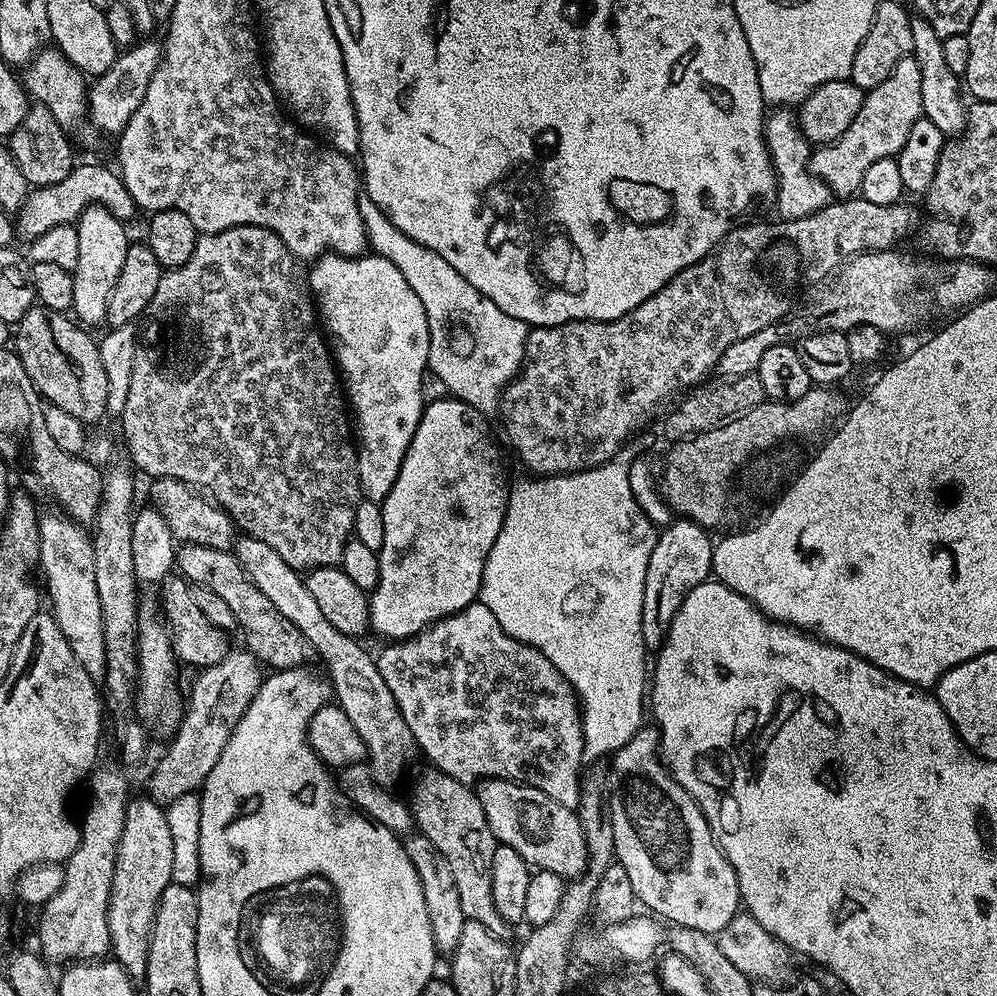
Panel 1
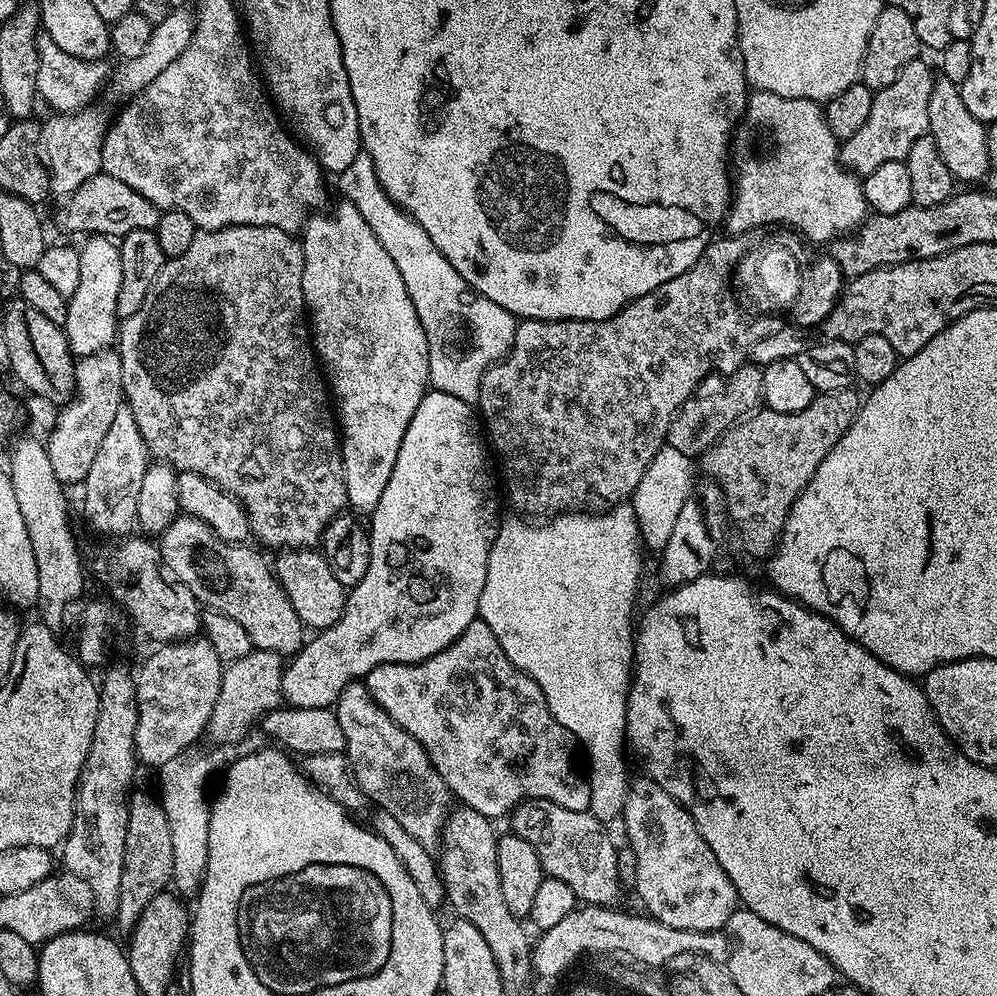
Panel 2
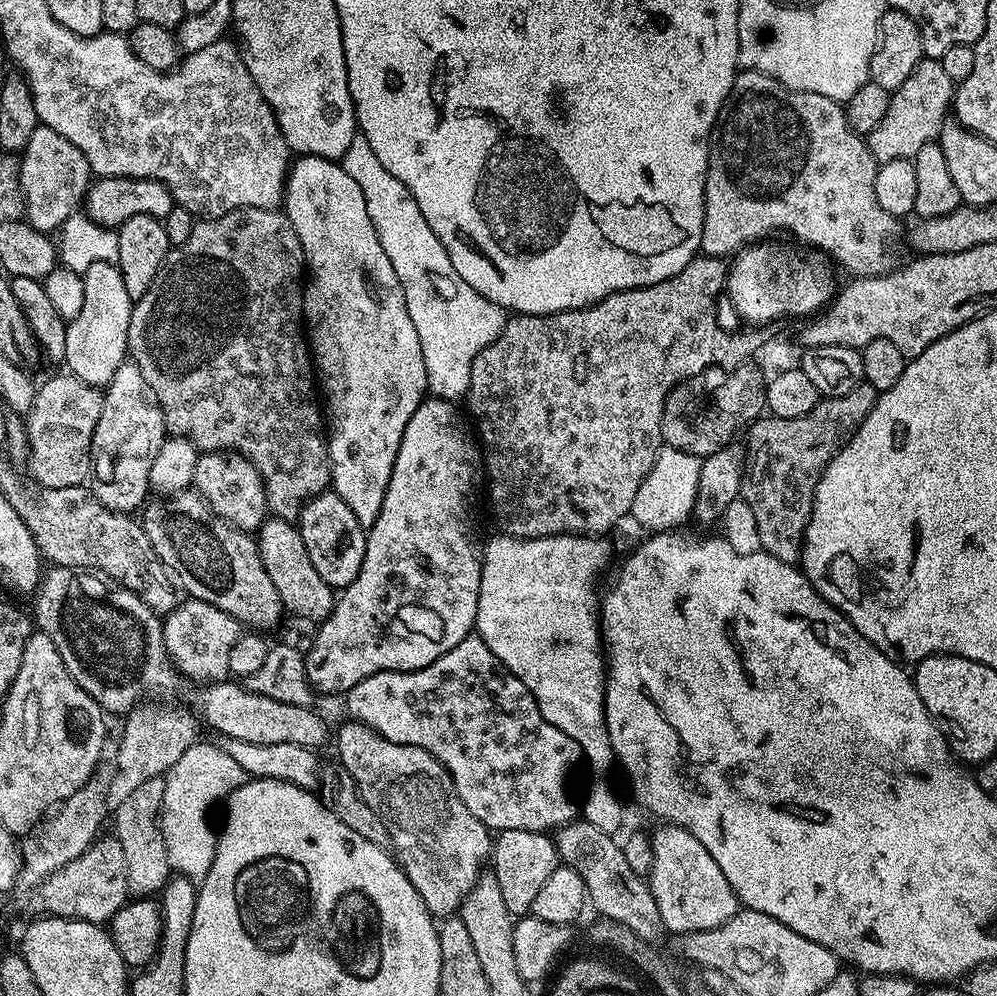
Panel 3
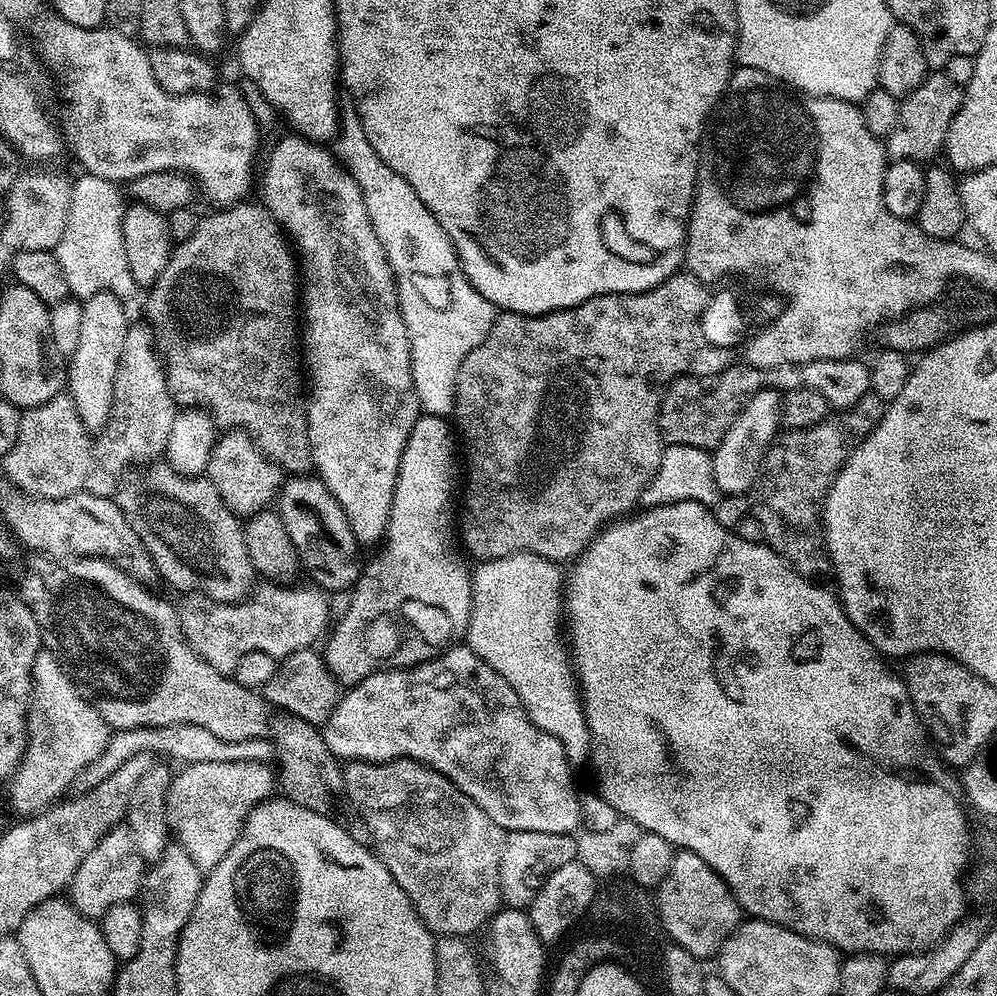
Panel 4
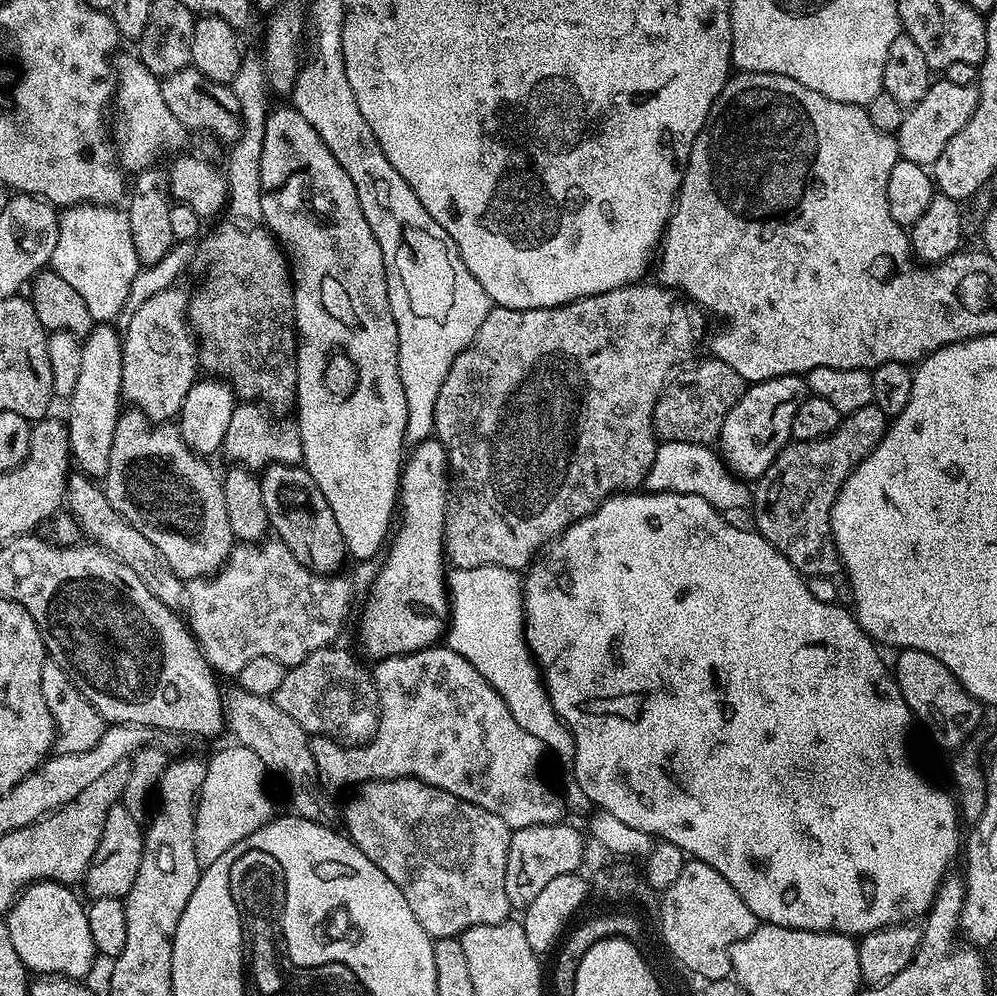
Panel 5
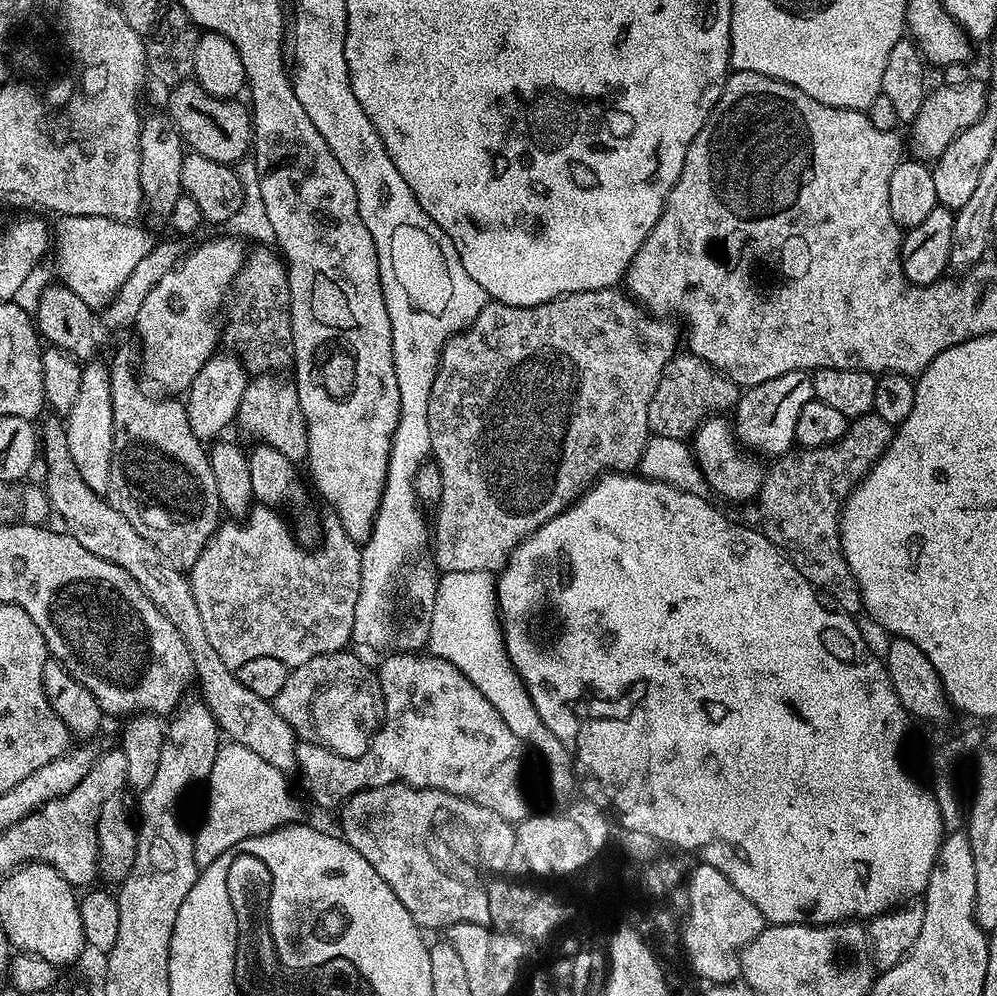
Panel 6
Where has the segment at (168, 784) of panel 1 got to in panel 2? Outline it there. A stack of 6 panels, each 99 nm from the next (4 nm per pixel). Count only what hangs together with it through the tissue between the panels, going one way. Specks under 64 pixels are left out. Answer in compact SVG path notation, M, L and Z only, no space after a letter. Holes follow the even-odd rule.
M257 648L238 662L224 664L222 682L218 690L218 700L208 719L206 736L213 745L229 746L236 744L252 728L252 722L263 717L264 713L279 708L282 704L284 691L282 678L284 677L285 661L277 652Z

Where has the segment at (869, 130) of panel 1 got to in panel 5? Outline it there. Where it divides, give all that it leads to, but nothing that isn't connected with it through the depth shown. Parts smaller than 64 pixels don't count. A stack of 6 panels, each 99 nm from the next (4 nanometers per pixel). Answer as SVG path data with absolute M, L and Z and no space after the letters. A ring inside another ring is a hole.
M937 79L929 86L926 98L905 111L902 126L894 133L896 144L900 148L900 159L925 166L933 164L938 154L946 150L946 142L950 142L950 138L954 138L954 134L958 134L958 130L962 130L962 126L970 122L974 106L978 106L976 84L957 86L949 80Z

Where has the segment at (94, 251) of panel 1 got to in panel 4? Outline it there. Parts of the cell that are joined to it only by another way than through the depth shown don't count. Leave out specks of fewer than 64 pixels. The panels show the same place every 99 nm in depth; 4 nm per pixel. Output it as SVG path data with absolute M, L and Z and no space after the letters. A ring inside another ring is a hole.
M96 293L85 299L83 305L78 350L74 350L66 364L66 392L71 396L85 429L96 434L106 426L112 413L114 374L118 370L118 358L122 354L122 342L126 342L130 319L124 313L125 301L113 293Z

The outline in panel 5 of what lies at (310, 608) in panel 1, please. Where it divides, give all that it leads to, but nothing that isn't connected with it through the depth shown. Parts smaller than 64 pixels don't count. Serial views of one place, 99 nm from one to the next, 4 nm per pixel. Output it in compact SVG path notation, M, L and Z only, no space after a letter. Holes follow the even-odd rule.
M403 776L400 780L367 780L352 794L344 808L348 839L356 843L358 850L362 850L362 854L366 854L366 858L370 858L370 862L374 862L374 866L378 866L398 890L402 890L402 898L410 902L414 918L422 922L422 930L426 930L429 936L459 937L470 926L502 924L509 919L506 858L513 829L502 822L498 814L490 814L490 810L430 786L415 776Z

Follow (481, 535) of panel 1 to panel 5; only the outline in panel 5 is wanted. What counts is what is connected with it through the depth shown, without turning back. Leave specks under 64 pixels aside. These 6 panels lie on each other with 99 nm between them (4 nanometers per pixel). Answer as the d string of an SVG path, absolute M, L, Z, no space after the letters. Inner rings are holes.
M438 439L423 440L407 453L402 465L398 497L400 529L397 532L395 529L387 545L384 565L368 592L364 613L360 616L360 644L372 655L373 661L431 648L439 645L445 635L450 623L444 555L449 491L448 451Z

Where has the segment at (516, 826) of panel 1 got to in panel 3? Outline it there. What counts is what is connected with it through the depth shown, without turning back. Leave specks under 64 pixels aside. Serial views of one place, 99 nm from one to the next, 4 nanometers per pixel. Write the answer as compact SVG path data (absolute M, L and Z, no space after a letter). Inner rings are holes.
M577 818L562 828L555 829L556 855L567 867L582 878L588 891L588 900L603 918L621 923L634 930L638 938L657 942L666 936L662 914L658 914L658 902L654 902L647 883L626 863L626 854L609 833L590 826L583 818Z

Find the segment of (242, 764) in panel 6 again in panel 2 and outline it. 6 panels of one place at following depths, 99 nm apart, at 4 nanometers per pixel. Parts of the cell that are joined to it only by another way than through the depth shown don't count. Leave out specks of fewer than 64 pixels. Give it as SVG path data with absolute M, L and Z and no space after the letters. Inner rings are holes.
M208 746L208 749L200 747L178 754L178 758L170 758L170 762L159 765L158 768L160 772L158 799L166 814L166 822L170 822L170 842L174 846L174 866L170 884L184 898L195 898L200 895L200 887L206 874L210 804L207 799L204 801L204 787L207 786L208 779L216 771L219 773L230 760L223 747Z

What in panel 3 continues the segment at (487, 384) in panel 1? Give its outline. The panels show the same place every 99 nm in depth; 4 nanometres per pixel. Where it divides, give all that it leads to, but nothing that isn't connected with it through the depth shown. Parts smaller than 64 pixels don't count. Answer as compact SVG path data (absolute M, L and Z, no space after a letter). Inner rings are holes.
M357 134L354 142L350 142L350 150L346 150L342 163L346 174L350 174L362 189L378 242L382 242L382 250L386 250L394 274L398 274L410 322L414 322L418 342L422 344L428 392L441 400L463 401L468 394L474 358L502 334L505 309L462 282L458 270L454 270L450 262L450 254L446 254L442 242L438 242L434 230L430 230L426 218L422 218L422 210L418 210L418 202L414 202L410 190L378 162L364 136Z

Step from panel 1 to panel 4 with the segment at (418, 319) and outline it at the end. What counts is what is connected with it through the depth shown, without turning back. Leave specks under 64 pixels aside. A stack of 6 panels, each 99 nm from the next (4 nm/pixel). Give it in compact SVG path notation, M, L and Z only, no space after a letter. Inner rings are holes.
M287 134L276 145L272 148L272 153L268 156L268 165L264 168L264 197L262 197L262 203L265 208L270 210L270 214L277 220L280 227L284 229L289 241L294 245L294 252L301 261L302 264L302 364L306 369L306 403L308 405L308 433L310 434L310 450L312 451L312 462L315 471L318 473L319 479L324 481L324 485L328 487L334 494L334 498L342 506L342 510L346 514L346 522L350 522L350 530L354 530L354 538L361 546L376 546L381 543L384 539L384 532L388 529L388 519L390 518L390 506L392 505L392 499L394 498L394 486L396 485L396 479L398 478L398 466L400 465L400 459L402 458L402 450L406 446L406 442L410 438L410 430L414 426L417 416L421 415L420 403L416 397L416 391L414 390L414 378L412 377L412 363L410 362L410 338L406 334L406 322L402 318L402 310L400 309L400 303L398 302L398 294L396 293L396 279L392 273L392 267L390 262L386 258L386 254L382 250L382 242L378 242L378 234L374 234L374 226L370 226L370 214L366 214L366 202L362 198L362 190L358 190L358 182L354 182L354 178L350 178L350 174L342 165L339 160L336 159L335 155L331 151L328 152L323 143L315 140L307 140L305 136L297 136L295 134Z

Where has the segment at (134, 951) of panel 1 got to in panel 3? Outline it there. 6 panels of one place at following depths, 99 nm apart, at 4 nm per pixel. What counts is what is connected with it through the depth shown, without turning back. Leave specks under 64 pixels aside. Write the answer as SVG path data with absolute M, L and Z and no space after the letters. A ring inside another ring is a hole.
M155 776L142 782L122 806L114 813L116 820L115 839L122 842L122 852L126 854L126 878L128 891L133 897L148 898L159 893L170 879L170 869L166 858L166 842L160 833L160 807L164 793L163 776Z

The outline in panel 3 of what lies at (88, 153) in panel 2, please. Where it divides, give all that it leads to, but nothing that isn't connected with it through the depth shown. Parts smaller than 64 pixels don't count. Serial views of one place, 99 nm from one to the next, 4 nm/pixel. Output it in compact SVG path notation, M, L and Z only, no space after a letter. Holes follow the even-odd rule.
M37 123L34 134L30 134L30 142L26 142L19 162L26 223L39 232L55 233L78 212L84 197L88 195L94 176L92 168L74 142L62 138L58 130L50 130L50 126L42 123Z

